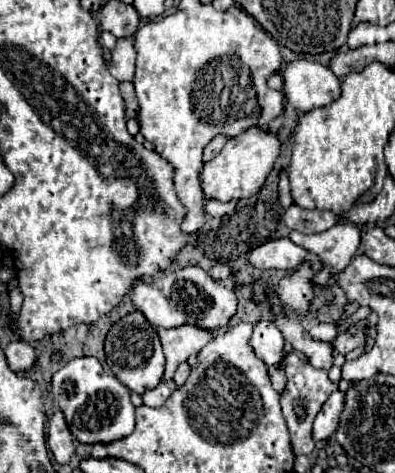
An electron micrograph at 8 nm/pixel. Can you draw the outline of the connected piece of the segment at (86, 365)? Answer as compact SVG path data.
M76 357L52 375L52 395L64 413L72 435L82 443L110 443L134 429L134 405L130 391L114 375L108 375L96 357Z

